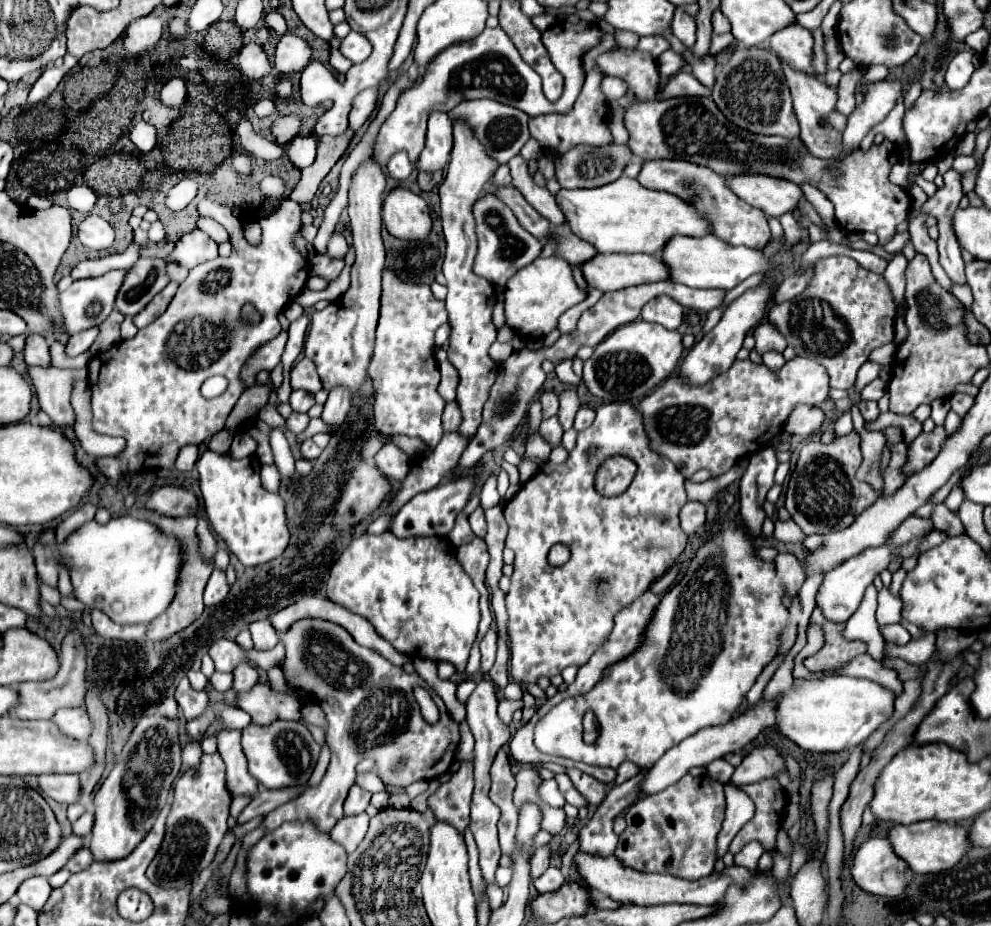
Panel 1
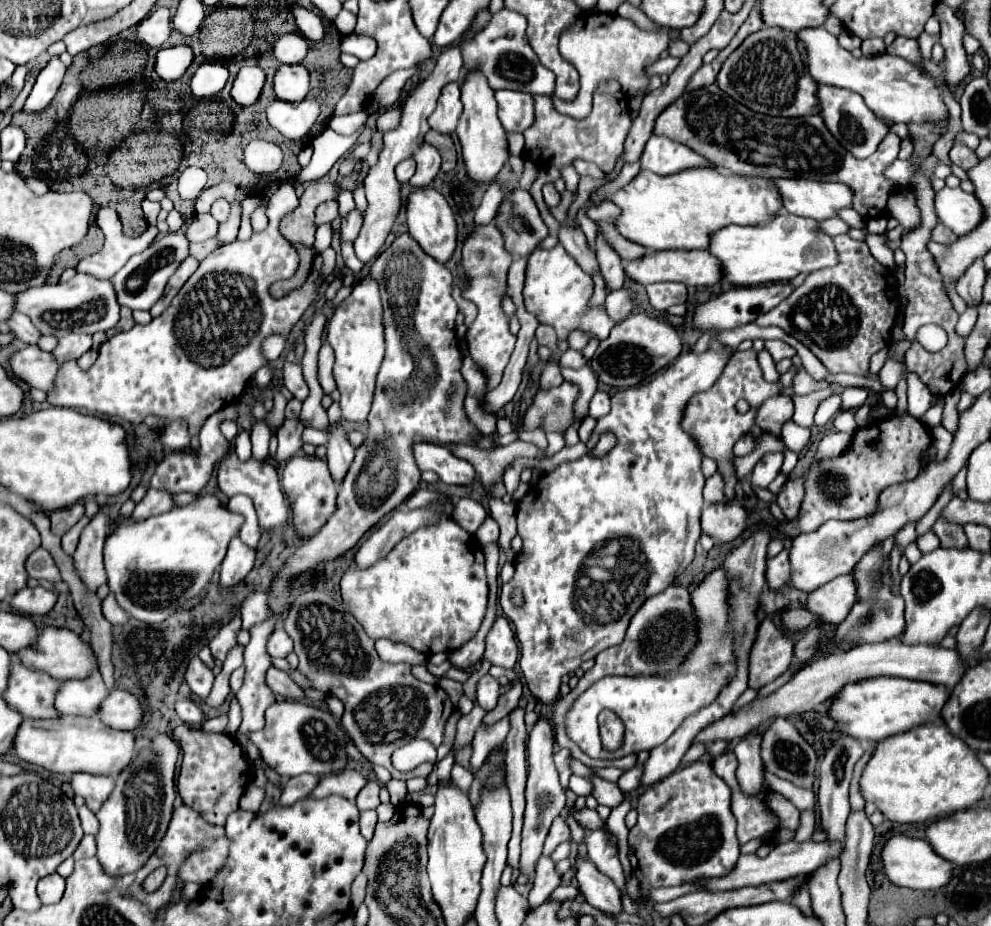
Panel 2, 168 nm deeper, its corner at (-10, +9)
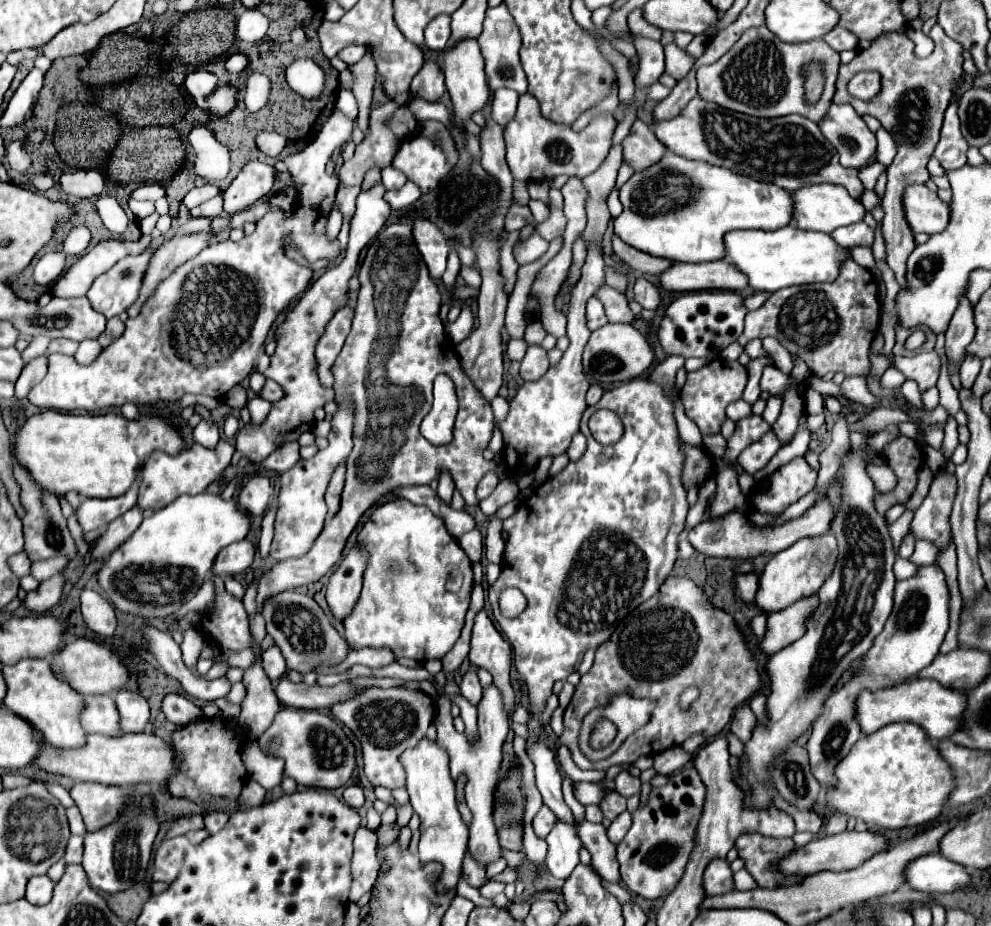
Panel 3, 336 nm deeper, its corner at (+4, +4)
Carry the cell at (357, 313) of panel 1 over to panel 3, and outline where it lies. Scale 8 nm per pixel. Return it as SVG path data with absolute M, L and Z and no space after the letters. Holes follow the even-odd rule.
M338 405L338 413L332 419L332 431L328 435L328 447L324 451L318 451L312 459L300 461L282 473L282 487L278 495L278 515L276 515L276 529L274 529L274 541L270 549L270 557L276 561L288 559L288 557L300 557L308 553L308 547L316 541L316 535L320 535L326 519L326 503L324 503L324 491L328 489L328 479L332 477L332 471L336 471L338 465L346 463L350 451L352 451L352 409Z

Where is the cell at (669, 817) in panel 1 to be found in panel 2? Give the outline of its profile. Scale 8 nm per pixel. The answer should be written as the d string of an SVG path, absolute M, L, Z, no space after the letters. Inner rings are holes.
M692 762L684 768L678 768L674 774L650 786L638 798L638 822L634 828L630 828L628 834L628 858L640 886L646 890L658 886L680 886L698 876L718 878L722 874L728 874L740 856L736 818L730 810L730 798L730 786L714 774L710 764L702 762Z

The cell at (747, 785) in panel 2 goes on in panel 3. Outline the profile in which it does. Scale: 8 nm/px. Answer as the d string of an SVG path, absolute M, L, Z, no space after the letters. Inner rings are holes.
M748 703L736 707L734 717L732 717L732 721L730 721L730 729L740 737L742 743L746 743L746 741L750 739L754 725L756 725L756 715L754 715L752 709L748 707Z

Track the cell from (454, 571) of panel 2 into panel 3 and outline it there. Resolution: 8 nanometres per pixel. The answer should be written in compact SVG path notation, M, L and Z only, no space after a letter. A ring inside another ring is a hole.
M394 497L370 513L358 533L358 545L368 551L368 567L364 571L364 587L358 605L344 621L346 641L352 649L386 647L396 659L410 657L418 663L442 659L460 637L472 591L472 563L458 541L446 531L444 521L428 507Z

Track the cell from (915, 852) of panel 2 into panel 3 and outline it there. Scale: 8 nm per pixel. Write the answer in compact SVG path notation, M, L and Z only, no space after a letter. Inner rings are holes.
M940 853L918 857L906 867L904 875L906 883L912 889L922 891L922 887L926 887L924 893L952 893L972 883L972 877L966 867L946 859Z

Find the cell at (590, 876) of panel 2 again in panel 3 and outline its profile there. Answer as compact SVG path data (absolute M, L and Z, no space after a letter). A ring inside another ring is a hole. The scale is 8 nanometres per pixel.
M556 821L556 827L546 837L548 843L548 855L546 865L548 871L558 877L566 879L570 877L572 869L580 863L580 837L576 835L576 827L568 827L568 823Z

